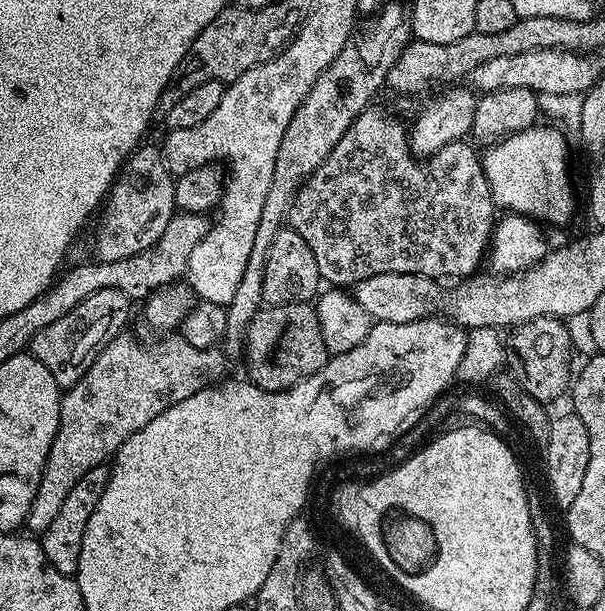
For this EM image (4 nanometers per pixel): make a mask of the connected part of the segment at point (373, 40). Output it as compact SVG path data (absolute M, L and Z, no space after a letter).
M377 18L372 31L368 31L360 40L357 38L350 49L338 53L338 57L323 75L319 82L310 89L304 104L290 121L278 147L278 157L274 161L274 177L270 184L266 201L263 202L261 221L254 235L254 245L251 246L250 259L246 269L266 269L266 259L274 239L280 231L285 230L288 215L296 201L296 195L312 174L323 165L328 154L338 145L338 141L352 128L352 122L369 110L372 98L388 82L388 74L398 61L398 57L410 42L410 31L407 26L395 27L390 18Z

